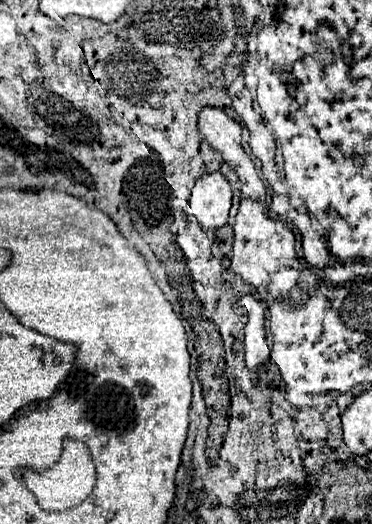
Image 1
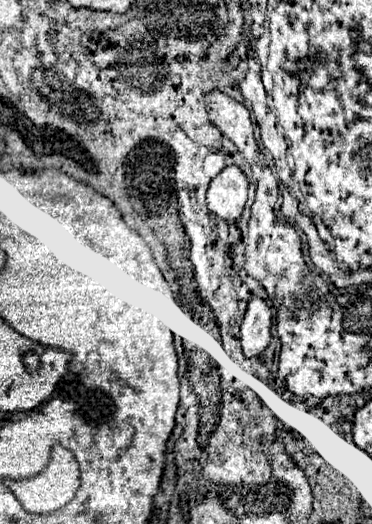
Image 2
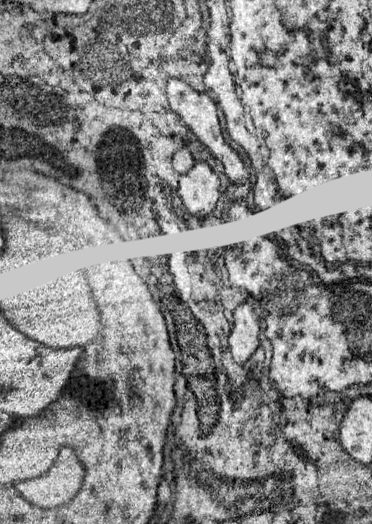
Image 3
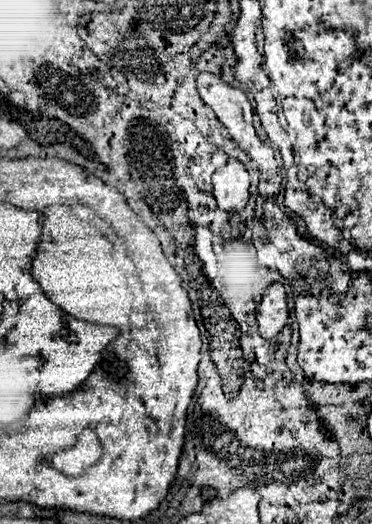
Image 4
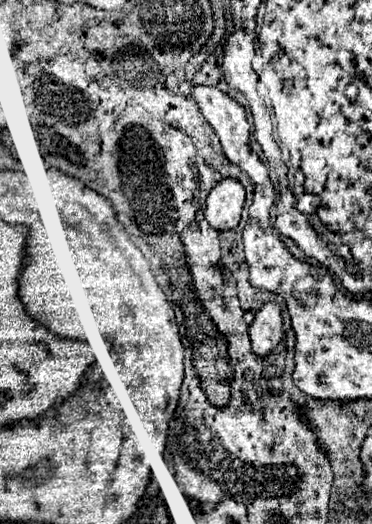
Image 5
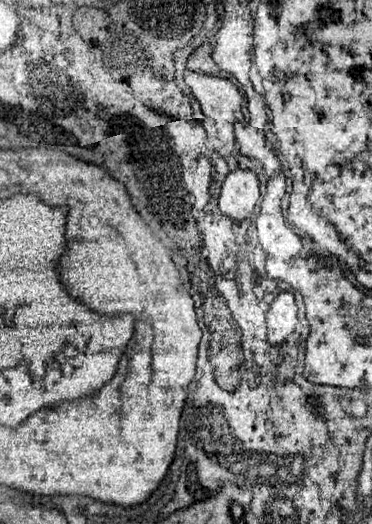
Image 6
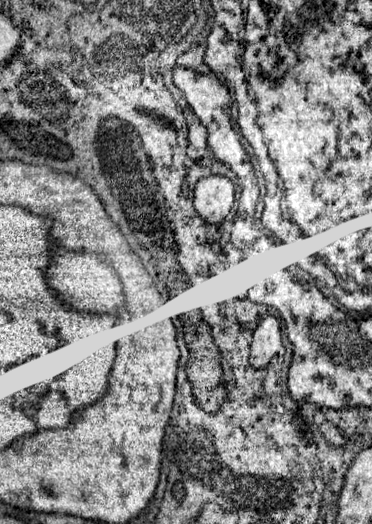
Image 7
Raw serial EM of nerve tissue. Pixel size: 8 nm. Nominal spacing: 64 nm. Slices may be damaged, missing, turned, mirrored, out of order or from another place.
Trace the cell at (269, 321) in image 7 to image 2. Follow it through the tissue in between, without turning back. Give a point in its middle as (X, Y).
(256, 330)

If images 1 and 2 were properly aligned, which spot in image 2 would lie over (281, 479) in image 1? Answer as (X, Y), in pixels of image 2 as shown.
(271, 478)

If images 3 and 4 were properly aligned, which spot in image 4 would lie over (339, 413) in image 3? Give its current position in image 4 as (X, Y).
(365, 399)

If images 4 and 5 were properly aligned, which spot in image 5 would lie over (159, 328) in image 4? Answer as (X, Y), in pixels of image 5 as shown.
(143, 345)

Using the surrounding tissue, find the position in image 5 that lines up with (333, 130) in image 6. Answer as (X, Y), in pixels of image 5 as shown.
(316, 140)

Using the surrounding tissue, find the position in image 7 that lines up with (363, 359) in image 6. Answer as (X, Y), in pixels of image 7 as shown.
(345, 381)

